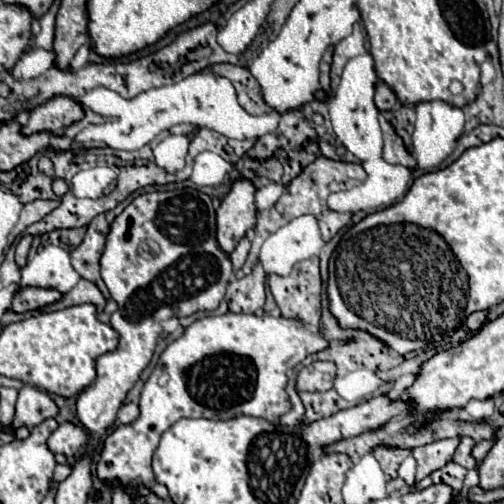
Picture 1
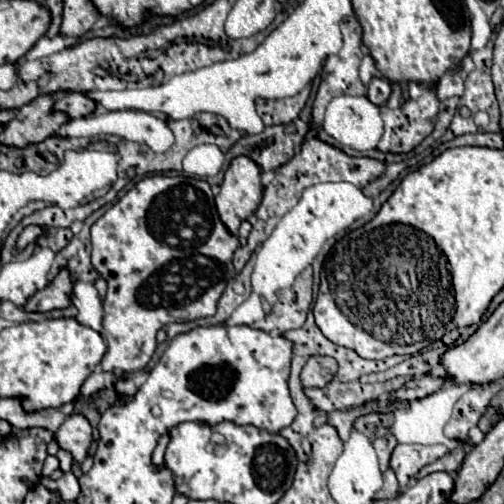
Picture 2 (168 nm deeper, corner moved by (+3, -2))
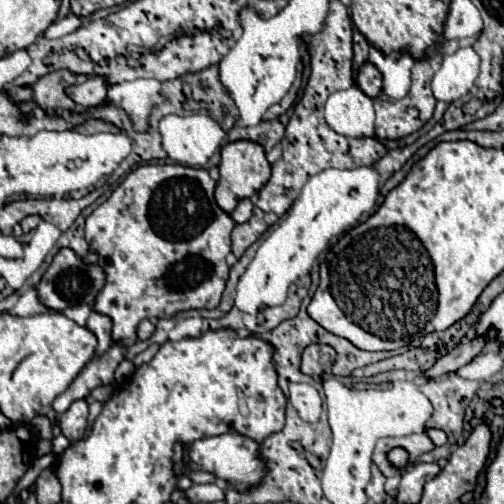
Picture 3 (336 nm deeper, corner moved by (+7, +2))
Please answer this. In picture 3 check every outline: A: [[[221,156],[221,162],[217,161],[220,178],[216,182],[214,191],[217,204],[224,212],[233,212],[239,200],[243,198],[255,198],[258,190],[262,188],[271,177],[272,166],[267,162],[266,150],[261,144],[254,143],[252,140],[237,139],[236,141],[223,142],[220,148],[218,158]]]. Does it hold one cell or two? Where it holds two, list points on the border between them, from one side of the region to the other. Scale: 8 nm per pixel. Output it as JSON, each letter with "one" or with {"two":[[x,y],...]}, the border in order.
{"A":"one"}

